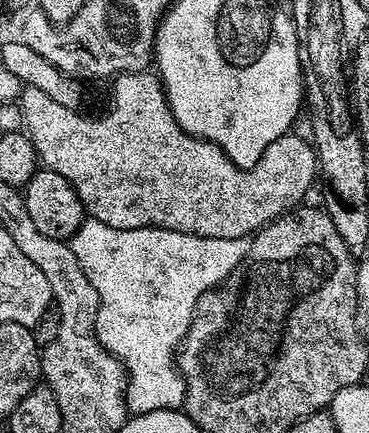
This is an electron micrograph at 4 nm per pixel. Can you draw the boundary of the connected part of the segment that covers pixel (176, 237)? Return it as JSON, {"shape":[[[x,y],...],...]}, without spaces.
{"shape":[[[86,218],[77,233],[73,236],[71,247],[75,258],[79,258],[79,266],[83,266],[83,274],[91,278],[91,286],[99,292],[99,310],[97,311],[97,337],[101,345],[109,351],[117,360],[121,361],[124,368],[133,368],[132,374],[127,377],[125,385],[125,403],[128,411],[133,414],[150,412],[151,410],[174,410],[180,409],[185,402],[185,383],[181,377],[181,372],[177,368],[176,355],[177,349],[181,346],[181,339],[187,334],[189,324],[193,321],[193,311],[197,308],[199,298],[205,292],[216,288],[218,284],[223,283],[229,277],[231,270],[243,262],[243,258],[249,249],[250,237],[240,236],[239,238],[207,238],[206,236],[196,236],[186,232],[176,232],[166,228],[136,228],[135,230],[119,230],[107,226],[103,222]]]}

